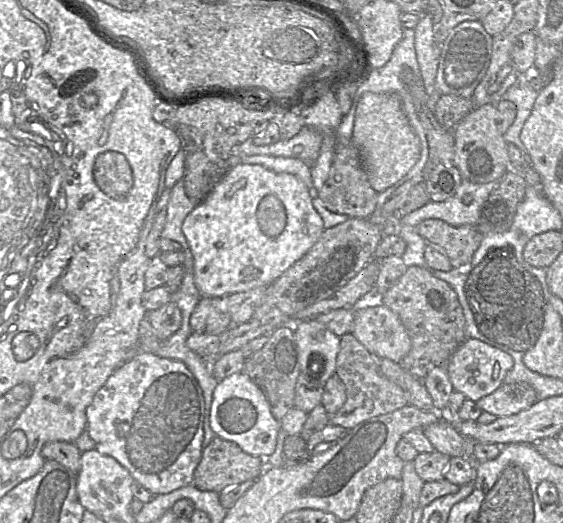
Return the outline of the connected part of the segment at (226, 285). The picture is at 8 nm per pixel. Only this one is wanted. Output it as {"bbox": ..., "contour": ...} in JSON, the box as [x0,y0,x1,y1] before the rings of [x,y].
{"bbox":[182,163,325,297],"contour":[[[240,163],[230,168],[210,194],[186,216],[182,224],[182,232],[194,258],[195,284],[202,296],[224,297],[229,294],[245,292],[260,286],[268,286],[278,279],[296,261],[301,259],[319,240],[325,230],[323,220],[314,208],[312,200],[313,191],[294,175],[276,173],[261,165],[253,164]]]}

